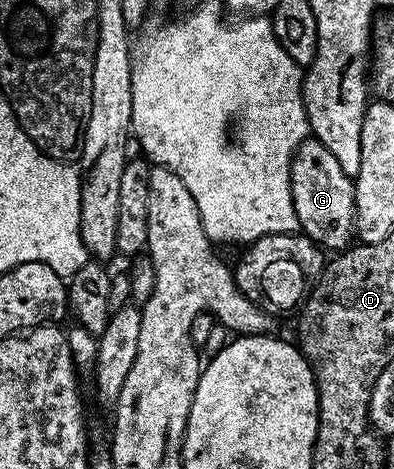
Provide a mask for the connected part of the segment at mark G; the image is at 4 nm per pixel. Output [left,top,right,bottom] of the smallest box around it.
[290,137,356,253]

